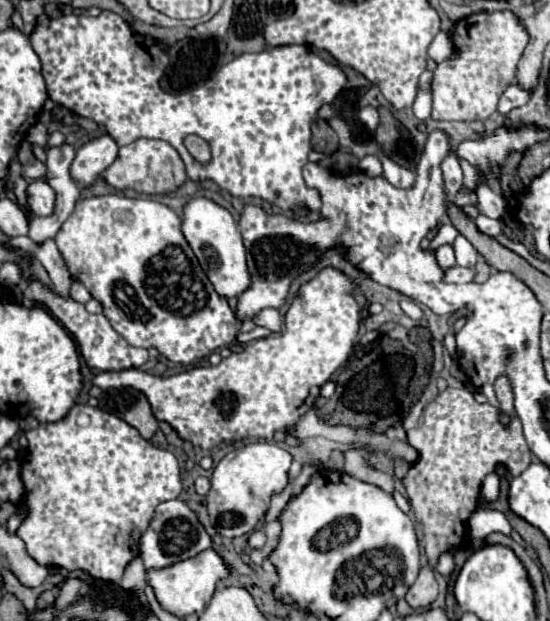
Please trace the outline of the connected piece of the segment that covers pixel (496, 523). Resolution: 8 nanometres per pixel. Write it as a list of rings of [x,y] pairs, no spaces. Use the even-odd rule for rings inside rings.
[[[479,508],[467,522],[467,536],[471,540],[471,544],[483,544],[485,536],[493,534],[493,532],[501,532],[501,534],[511,534],[511,524],[507,520],[507,516],[503,512],[495,512],[495,510],[485,510]]]

